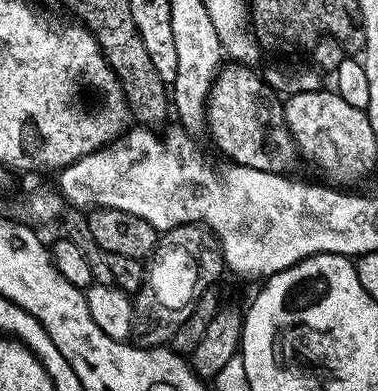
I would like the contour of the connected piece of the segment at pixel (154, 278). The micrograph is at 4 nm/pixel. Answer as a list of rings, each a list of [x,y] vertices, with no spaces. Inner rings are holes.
[[[180,225],[160,234],[157,248],[147,261],[147,289],[165,309],[185,311],[203,291],[214,288],[223,274],[221,245],[203,225]]]

